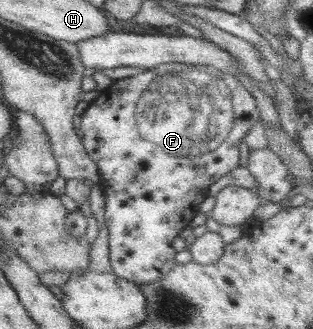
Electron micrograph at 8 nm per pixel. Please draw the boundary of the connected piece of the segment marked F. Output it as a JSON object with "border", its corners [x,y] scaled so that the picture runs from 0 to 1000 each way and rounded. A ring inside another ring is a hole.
{"border":[[[546,188],[530,198],[498,201],[495,213],[460,210],[454,222],[422,234],[361,246],[339,274],[323,274],[284,298],[284,325],[259,350],[256,392],[265,398],[259,432],[278,471],[310,498],[323,532],[316,562],[339,599],[332,660],[348,699],[348,787],[361,827],[383,845],[444,866],[502,854],[546,824],[546,815],[565,802],[559,790],[562,763],[550,742],[556,726],[572,717],[572,708],[604,684],[617,660],[633,647],[636,623],[661,596],[665,568],[767,505],[764,438],[780,429],[796,392],[815,380],[812,374],[834,368],[827,347],[815,298],[802,292],[802,283],[751,231],[671,204],[649,210],[591,191]]]}

